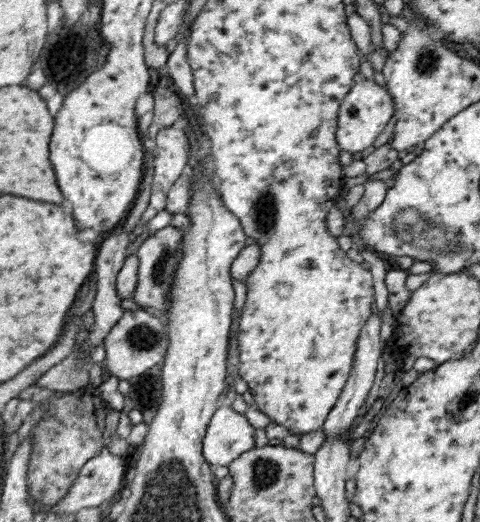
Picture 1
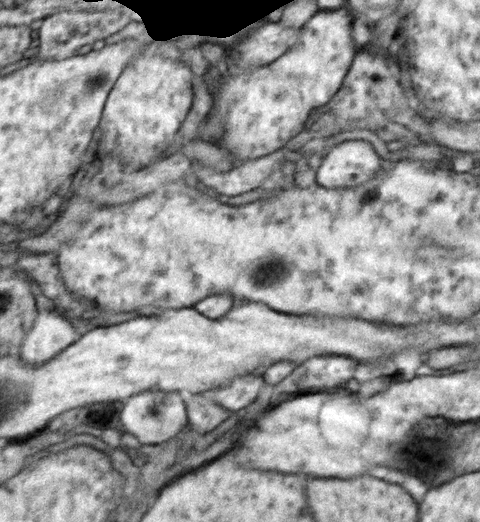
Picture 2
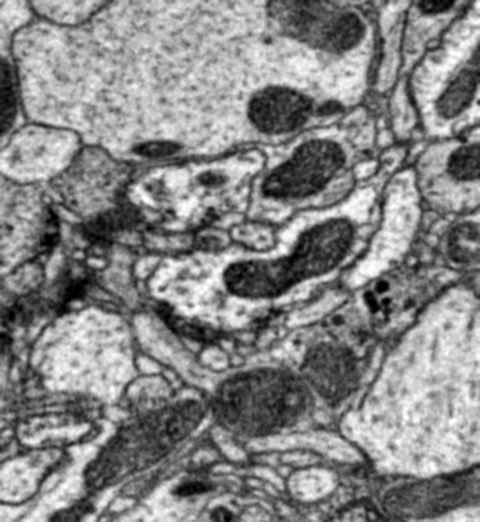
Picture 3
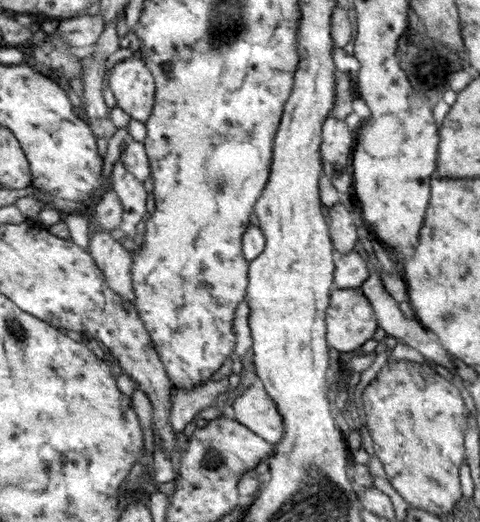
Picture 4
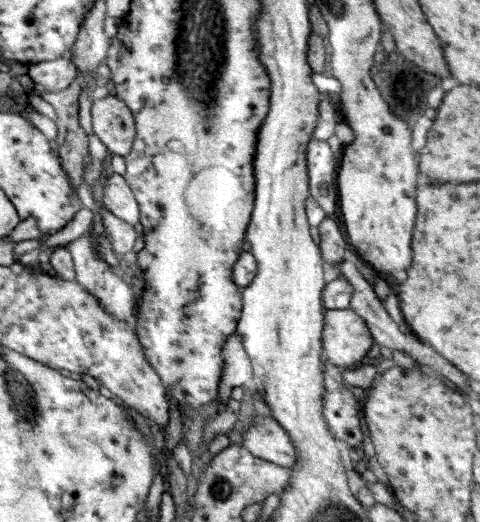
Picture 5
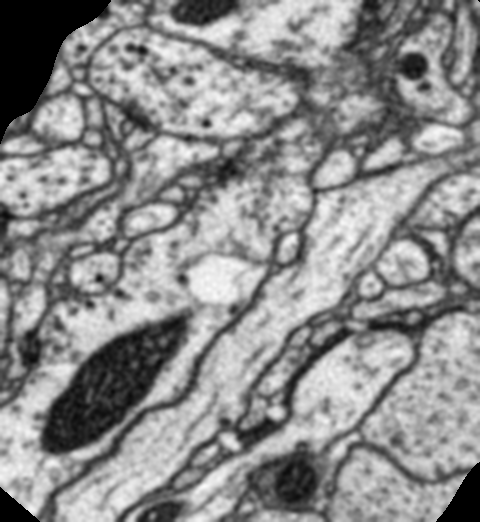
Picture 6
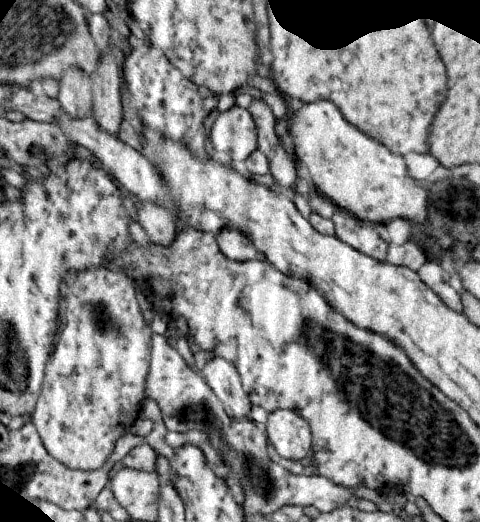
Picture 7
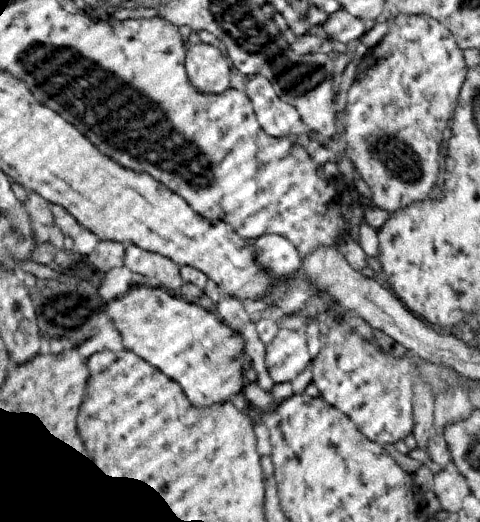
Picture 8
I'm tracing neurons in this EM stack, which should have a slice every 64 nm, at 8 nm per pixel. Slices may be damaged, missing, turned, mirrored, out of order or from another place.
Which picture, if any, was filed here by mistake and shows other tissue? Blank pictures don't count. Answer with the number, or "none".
3

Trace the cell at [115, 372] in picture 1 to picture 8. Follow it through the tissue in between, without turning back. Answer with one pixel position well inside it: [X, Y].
[287, 356]

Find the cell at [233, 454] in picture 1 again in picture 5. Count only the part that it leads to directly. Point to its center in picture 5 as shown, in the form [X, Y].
[264, 439]

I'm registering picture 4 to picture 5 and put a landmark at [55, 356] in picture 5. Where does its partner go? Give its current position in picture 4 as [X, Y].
[58, 316]

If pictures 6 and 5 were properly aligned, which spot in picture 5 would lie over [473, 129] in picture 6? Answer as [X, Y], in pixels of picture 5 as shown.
[310, 482]

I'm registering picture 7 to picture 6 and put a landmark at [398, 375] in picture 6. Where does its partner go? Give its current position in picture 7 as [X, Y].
[345, 121]

